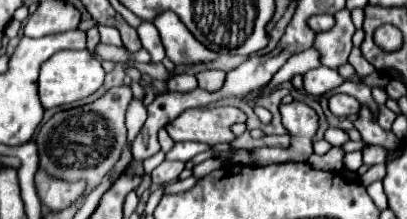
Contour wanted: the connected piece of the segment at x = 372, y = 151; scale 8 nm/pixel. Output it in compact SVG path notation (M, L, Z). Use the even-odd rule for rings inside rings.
M367 145L362 149L363 163L369 166L384 163L388 151L377 145Z

